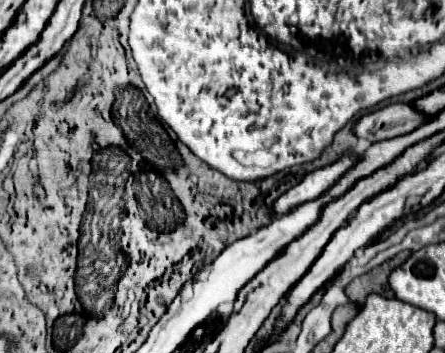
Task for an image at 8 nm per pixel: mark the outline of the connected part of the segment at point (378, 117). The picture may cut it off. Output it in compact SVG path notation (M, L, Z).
M393 103L359 117L353 125L353 133L357 137L365 137L371 143L375 143L389 137L397 137L401 133L409 133L417 129L417 125L423 125L425 121L427 117L421 117L421 113L417 113L411 105Z

